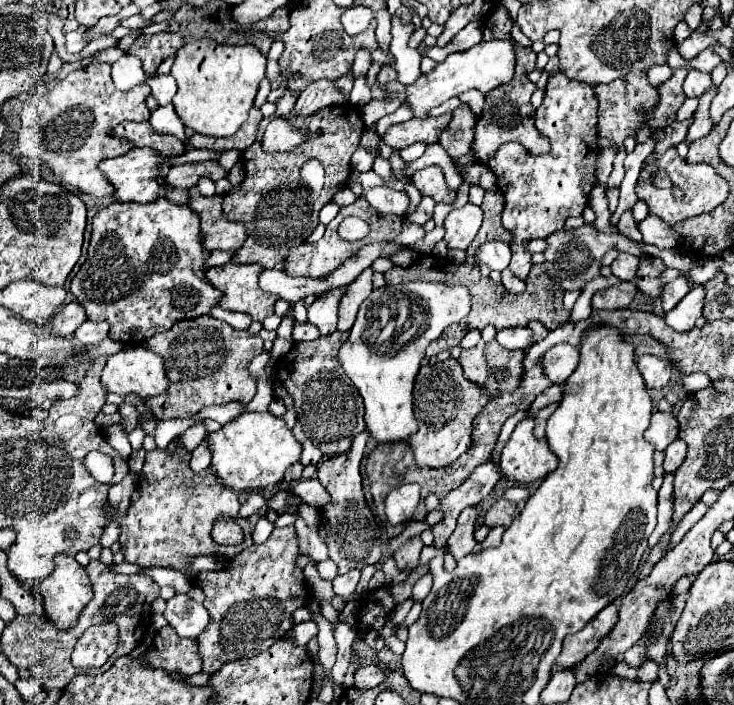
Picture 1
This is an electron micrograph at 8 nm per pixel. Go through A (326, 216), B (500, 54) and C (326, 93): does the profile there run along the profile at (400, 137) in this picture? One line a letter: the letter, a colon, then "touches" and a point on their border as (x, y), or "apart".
A: apart
B: touches (420, 117)
C: apart

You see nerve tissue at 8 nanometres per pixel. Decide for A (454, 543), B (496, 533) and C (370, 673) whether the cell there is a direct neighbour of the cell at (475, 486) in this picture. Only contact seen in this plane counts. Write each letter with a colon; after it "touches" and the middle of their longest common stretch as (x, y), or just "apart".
A: touches (456, 524)
B: apart
C: apart

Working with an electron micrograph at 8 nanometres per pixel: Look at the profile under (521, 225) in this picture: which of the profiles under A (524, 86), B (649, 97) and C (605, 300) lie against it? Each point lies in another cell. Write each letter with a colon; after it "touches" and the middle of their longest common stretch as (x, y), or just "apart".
A: touches (523, 144)
B: touches (596, 111)
C: apart

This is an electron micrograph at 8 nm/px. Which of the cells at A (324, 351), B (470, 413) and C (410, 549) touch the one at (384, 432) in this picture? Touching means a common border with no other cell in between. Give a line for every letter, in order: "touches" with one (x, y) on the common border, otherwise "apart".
A: touches (352, 381)
B: touches (413, 404)
C: apart

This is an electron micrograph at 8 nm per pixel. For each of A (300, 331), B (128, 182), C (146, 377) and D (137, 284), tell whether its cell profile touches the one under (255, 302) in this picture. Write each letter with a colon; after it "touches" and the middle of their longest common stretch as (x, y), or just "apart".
A: apart
B: apart
C: apart
D: touches (213, 286)

